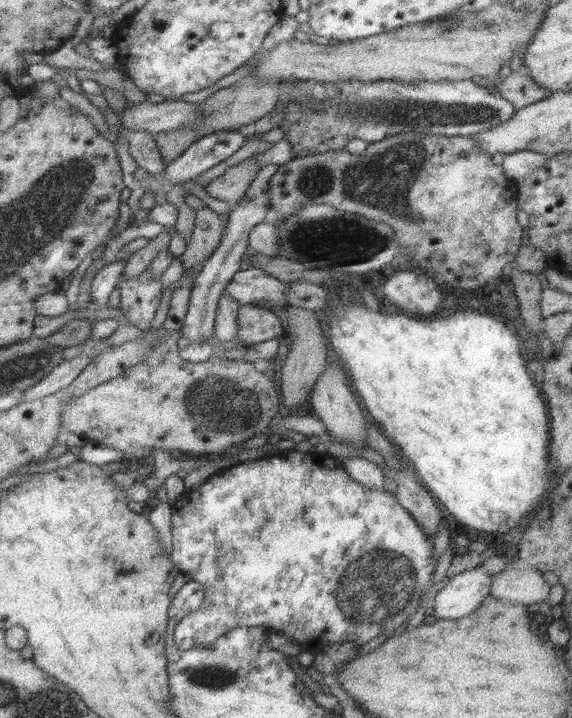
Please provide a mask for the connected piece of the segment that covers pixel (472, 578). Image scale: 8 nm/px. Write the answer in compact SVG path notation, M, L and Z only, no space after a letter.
M480 566L453 575L433 596L434 618L456 619L471 614L483 598L490 596L491 576Z

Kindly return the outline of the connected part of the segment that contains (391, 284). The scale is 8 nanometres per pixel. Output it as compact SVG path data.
M403 266L385 280L381 292L396 311L429 316L441 304L438 285L427 273Z

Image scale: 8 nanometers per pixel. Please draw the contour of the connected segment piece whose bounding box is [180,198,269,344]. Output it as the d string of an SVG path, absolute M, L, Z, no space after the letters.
M239 199L229 211L227 224L213 253L205 259L199 273L194 277L194 285L190 290L186 315L180 328L182 335L190 342L203 343L205 337L213 336L215 309L223 288L229 284L232 276L242 267L241 262L244 251L248 249L248 232L259 222L263 221L265 214L269 212L269 203L262 199L247 201Z

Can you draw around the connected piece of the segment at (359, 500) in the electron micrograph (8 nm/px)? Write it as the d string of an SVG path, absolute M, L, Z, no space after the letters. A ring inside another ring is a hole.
M289 449L279 451L272 456L253 458L250 461L234 464L209 475L198 488L185 490L171 506L171 549L168 558L181 573L199 582L204 590L201 606L175 624L173 638L179 650L206 647L217 637L237 626L265 626L270 632L285 634L291 640L299 642L303 651L311 652L313 655L335 642L342 642L345 646L351 642L365 644L379 634L393 632L399 624L401 628L405 626L419 605L419 597L431 585L429 580L435 568L435 562L431 557L432 538L424 534L419 524L416 524L412 516L407 513L407 509L401 507L394 495L384 490L361 486L347 474L341 461L326 453L309 455ZM357 580L369 580L373 584L353 586Z

